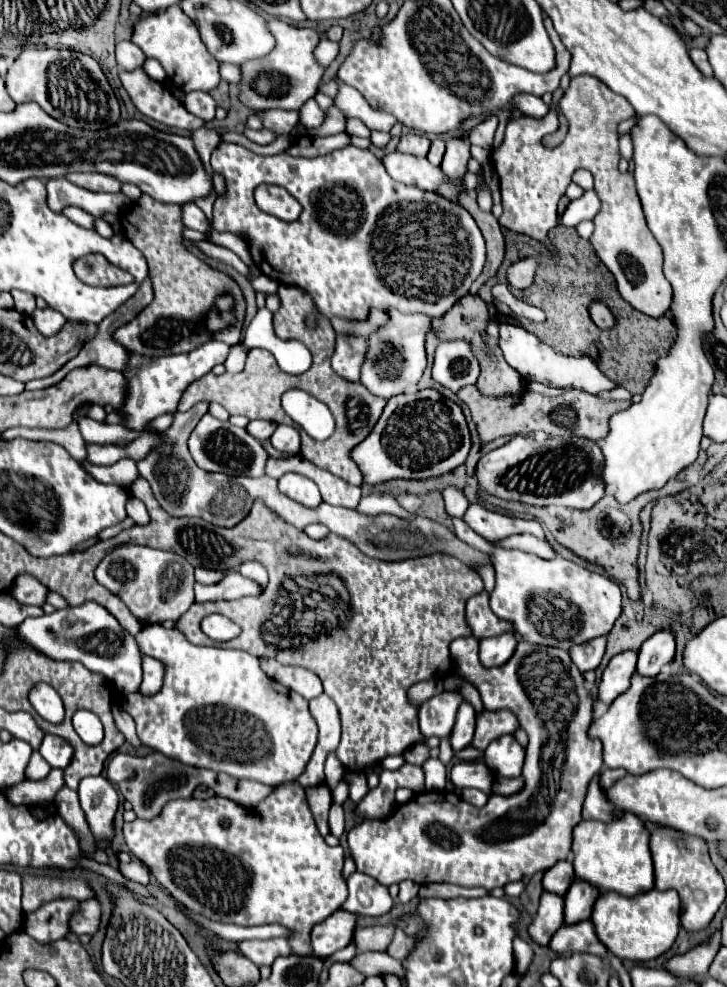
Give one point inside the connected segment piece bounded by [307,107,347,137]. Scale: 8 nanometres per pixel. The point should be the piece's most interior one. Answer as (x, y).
(334, 123)

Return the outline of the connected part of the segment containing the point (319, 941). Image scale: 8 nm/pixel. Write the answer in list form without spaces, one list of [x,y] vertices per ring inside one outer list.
[[[335,911],[323,923],[317,923],[311,931],[311,949],[319,959],[331,957],[335,951],[347,947],[353,939],[357,915]]]

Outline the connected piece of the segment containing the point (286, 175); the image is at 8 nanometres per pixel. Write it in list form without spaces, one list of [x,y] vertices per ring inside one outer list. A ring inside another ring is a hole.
[[[223,143],[213,151],[211,167],[225,179],[225,193],[217,197],[213,207],[213,229],[241,235],[263,275],[283,285],[301,287],[313,297],[317,313],[305,317],[305,325],[309,329],[317,327],[319,315],[327,319],[341,317],[363,321],[373,307],[385,313],[389,309],[397,309],[405,315],[421,313],[431,319],[443,317],[461,297],[469,293],[471,283],[483,269],[485,243],[473,217],[461,205],[455,205],[441,195],[393,181],[381,159],[367,149],[345,145],[333,153],[305,159],[291,157],[287,153],[255,155],[241,145]],[[261,183],[285,187],[303,207],[299,219],[285,223],[263,213],[253,199],[253,191]]]

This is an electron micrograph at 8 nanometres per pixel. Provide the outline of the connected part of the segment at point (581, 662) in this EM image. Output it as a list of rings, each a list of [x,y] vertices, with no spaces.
[[[597,637],[583,645],[575,645],[569,649],[569,657],[579,667],[581,673],[597,669],[603,653],[605,653],[605,637]]]

